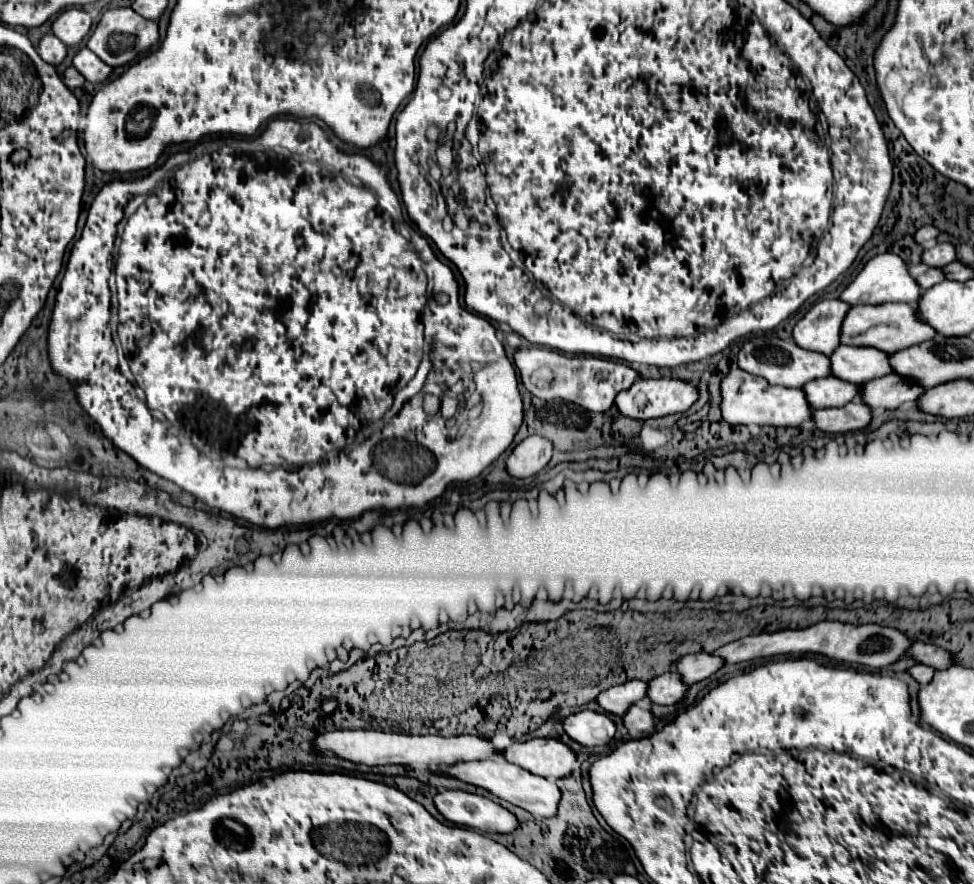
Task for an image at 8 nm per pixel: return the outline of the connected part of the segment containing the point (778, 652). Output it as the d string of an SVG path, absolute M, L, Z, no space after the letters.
M818 622L810 628L802 630L780 630L772 634L758 634L758 636L746 636L740 640L734 640L712 654L722 658L724 664L734 664L734 662L744 662L744 660L756 660L756 658L772 658L772 656L786 656L786 654L824 654L832 660L840 662L854 662L854 664L864 664L870 668L882 668L898 658L902 658L902 652L912 644L900 630L878 626L878 624L864 624L864 626L854 626L854 624L842 624L842 622Z

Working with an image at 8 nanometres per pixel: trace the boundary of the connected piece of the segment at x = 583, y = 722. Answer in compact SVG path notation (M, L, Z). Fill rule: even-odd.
M580 710L570 714L562 720L562 726L564 732L582 746L604 746L616 734L616 726L608 714L594 710Z

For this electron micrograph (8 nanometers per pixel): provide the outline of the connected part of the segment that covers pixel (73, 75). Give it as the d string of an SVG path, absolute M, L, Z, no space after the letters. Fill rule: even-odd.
M74 66L66 68L66 70L64 70L64 74L62 74L62 78L64 78L64 84L66 84L70 90L80 88L80 86L86 82L86 80L84 80L84 76L82 76Z

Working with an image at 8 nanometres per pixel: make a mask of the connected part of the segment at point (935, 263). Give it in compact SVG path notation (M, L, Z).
M944 242L944 244L936 244L934 248L930 250L924 250L922 254L922 262L926 266L932 266L932 268L944 268L946 264L950 264L952 260L956 260L956 250L952 244Z

